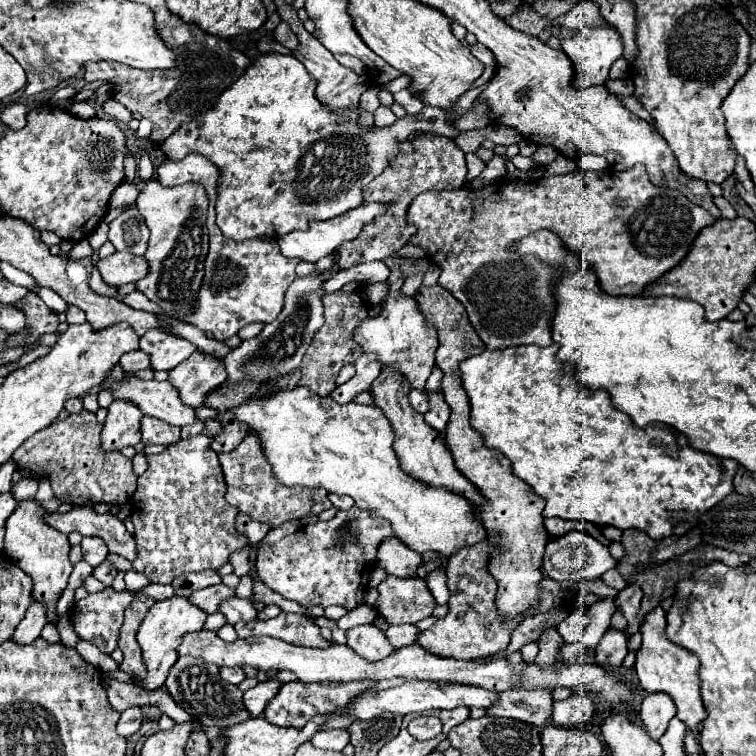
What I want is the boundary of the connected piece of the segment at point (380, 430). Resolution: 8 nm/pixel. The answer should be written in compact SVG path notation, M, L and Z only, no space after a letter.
M299 386L297 390L281 392L271 398L245 402L245 406L237 408L237 418L241 418L241 422L245 422L261 438L265 456L271 462L279 482L285 486L299 484L309 488L325 488L327 492L351 496L361 510L371 510L375 516L385 518L391 524L393 536L405 542L417 554L433 550L439 554L439 558L447 560L451 554L465 548L465 544L473 546L485 538L485 528L475 516L473 504L465 496L417 482L413 476L401 470L393 452L393 430L381 410L375 406L363 406L355 402L337 404L329 396L321 398L309 388Z

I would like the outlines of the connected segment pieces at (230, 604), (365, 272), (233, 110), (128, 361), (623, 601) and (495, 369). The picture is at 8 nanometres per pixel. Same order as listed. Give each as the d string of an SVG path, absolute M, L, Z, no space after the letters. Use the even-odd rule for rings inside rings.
M227 598L221 602L221 612L227 616L229 624L235 624L239 620L257 620L257 610L251 606L251 602L241 598Z
M371 261L357 264L349 269L339 270L331 280L325 282L325 292L337 292L353 281L363 285L371 285L386 281L390 274L389 268L382 261Z
M265 54L257 56L245 74L233 82L209 108L187 126L181 126L163 144L163 154L171 160L183 160L189 152L203 154L219 170L217 180L217 226L227 238L247 240L259 236L283 236L293 230L307 230L311 220L329 220L361 206L361 186L369 184L397 154L399 142L411 132L433 132L447 138L457 138L459 130L447 122L441 108L425 106L419 114L405 114L387 128L363 130L357 124L357 114L345 110L341 116L329 114L315 98L315 82L305 66L295 56Z
M133 350L131 354L123 354L119 366L125 372L137 372L137 370L147 370L149 368L149 356L141 354L141 350Z
M627 584L627 588L621 590L619 596L617 596L617 600L615 600L615 606L623 612L623 616L625 616L627 622L629 622L627 628L631 630L631 635L639 630L637 610L639 610L641 598L643 598L643 590L641 590L641 586L639 586L639 584Z
M555 344L545 346L545 348L517 346L517 348L505 348L505 350L485 350L479 356L467 358L459 366L463 386L465 386L467 396L471 400L471 424L485 438L485 446L501 450L509 458L513 474L517 478L521 478L523 482L527 482L535 490L535 494L539 494L545 500L545 510L543 510L545 518L583 520L583 522L593 522L593 524L599 524L599 526L615 526L619 530L635 528L635 530L643 530L653 540L661 540L661 538L667 538L667 536L683 536L685 532L689 532L693 526L697 526L697 520L699 520L701 514L711 510L717 502L721 502L729 494L729 488L733 486L733 474L737 472L737 466L739 466L737 462L733 462L731 458L725 460L725 458L719 458L719 456L713 456L713 454L707 454L707 452L693 450L687 444L687 438L681 432L677 432L669 426L658 428L655 428L655 426L647 426L647 428L635 426L627 414L613 408L609 392L589 390L581 382L581 376L577 374L577 370L571 364L565 364L565 368L563 368L563 364L557 360L555 354L557 354Z

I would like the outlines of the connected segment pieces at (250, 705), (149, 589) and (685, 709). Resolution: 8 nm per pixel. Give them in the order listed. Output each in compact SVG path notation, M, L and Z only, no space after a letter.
M271 678L271 680L259 682L255 688L247 690L243 696L243 702L245 702L245 708L249 710L249 714L259 716L265 710L267 702L279 692L279 688L281 688L281 682Z
M149 584L149 586L145 586L145 588L139 590L139 592L151 596L151 598L155 598L155 600L165 600L165 598L175 596L175 590L173 590L171 584Z
M655 608L645 616L645 622L641 624L641 634L643 634L643 644L637 652L637 662L635 662L635 670L637 670L637 678L639 678L639 686L653 694L653 692L663 692L667 696L671 696L671 700L677 706L677 718L681 718L681 722L687 728L697 728L705 718L705 706L701 700L701 680L697 676L699 672L699 658L685 650L683 646L675 646L667 636L665 636L665 610L663 608Z

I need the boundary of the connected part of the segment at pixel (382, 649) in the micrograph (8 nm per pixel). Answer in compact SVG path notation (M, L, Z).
M375 624L355 626L347 630L347 646L371 662L383 660L395 652L395 646L389 644L385 634Z

